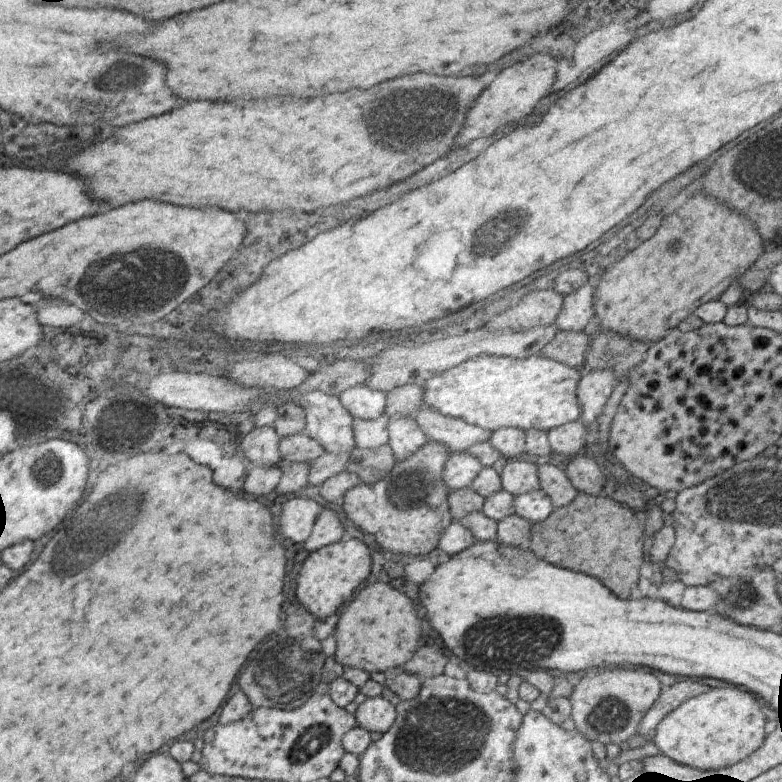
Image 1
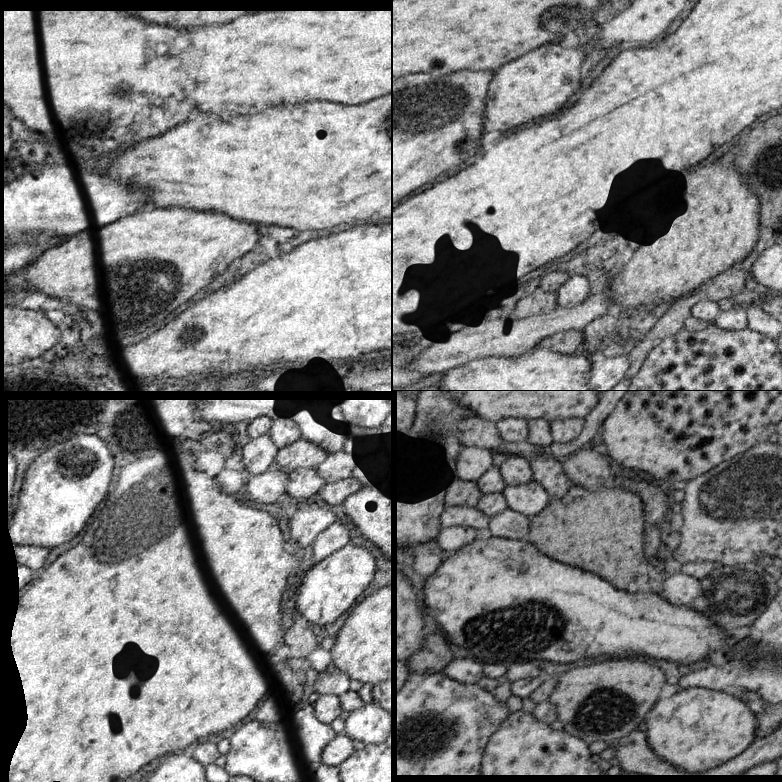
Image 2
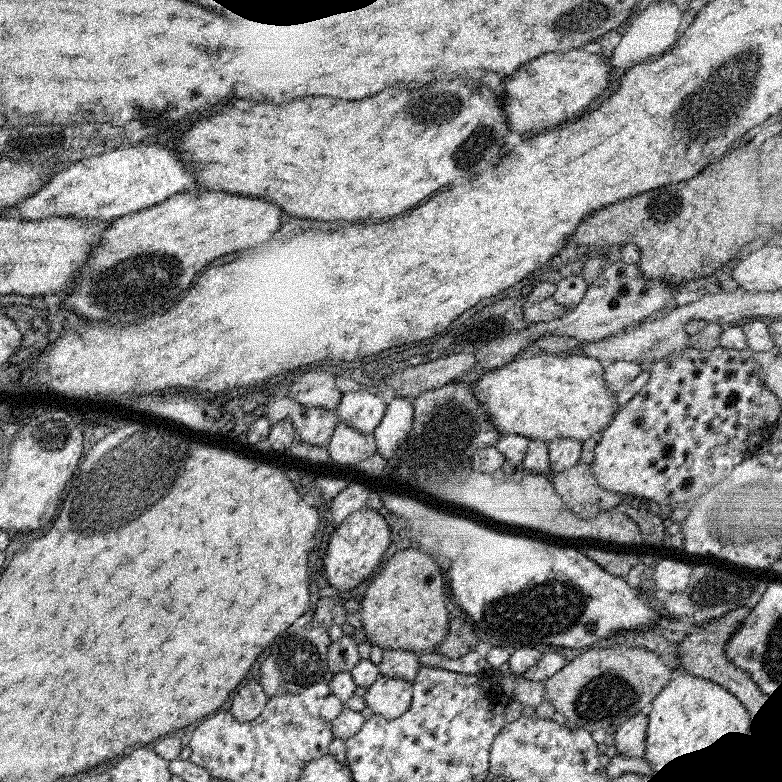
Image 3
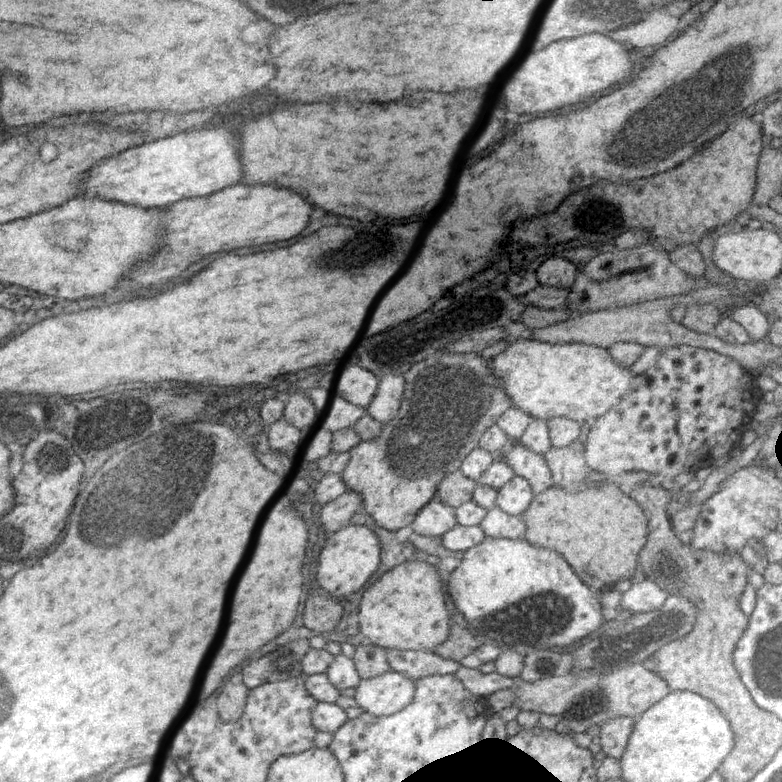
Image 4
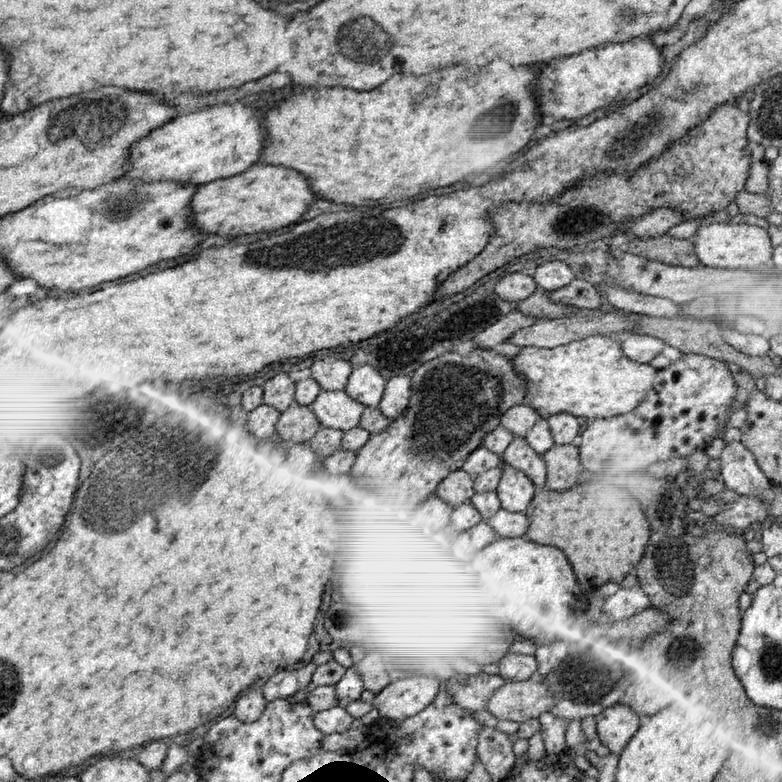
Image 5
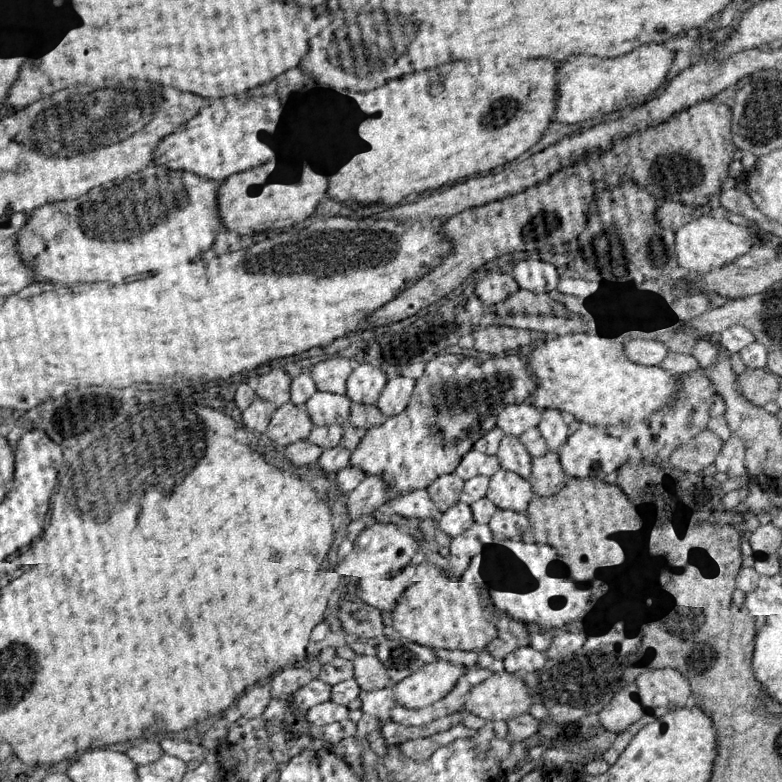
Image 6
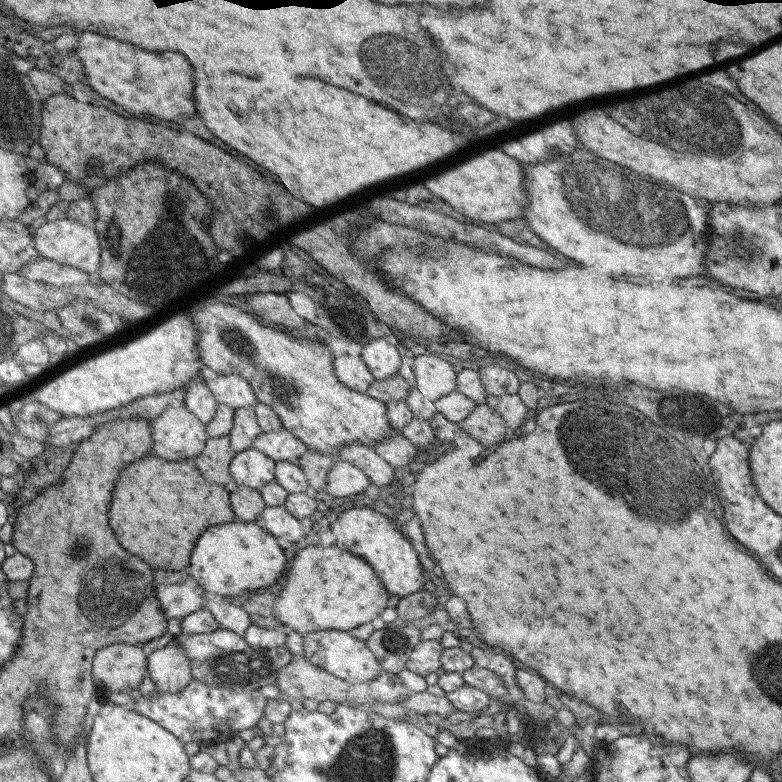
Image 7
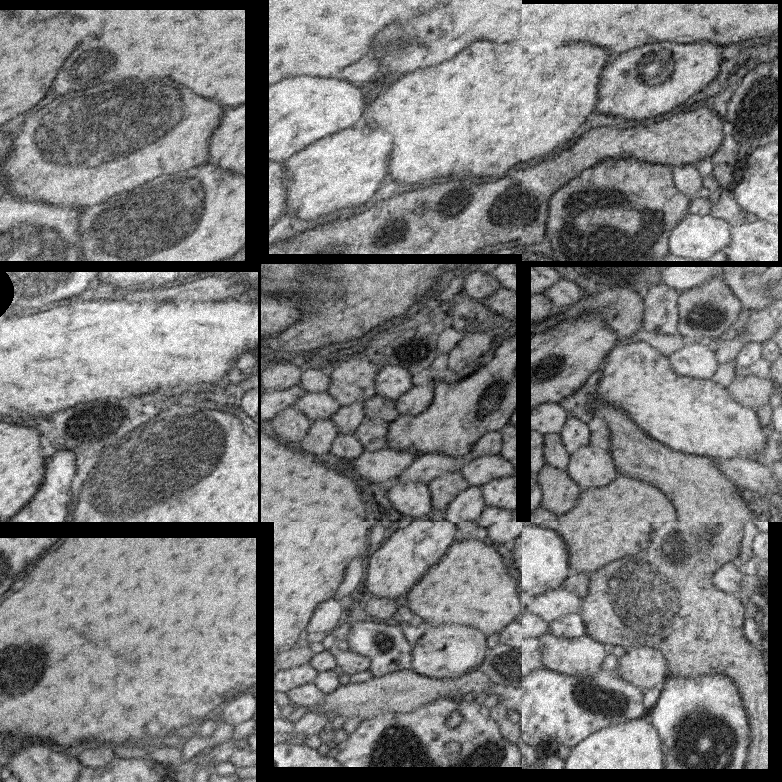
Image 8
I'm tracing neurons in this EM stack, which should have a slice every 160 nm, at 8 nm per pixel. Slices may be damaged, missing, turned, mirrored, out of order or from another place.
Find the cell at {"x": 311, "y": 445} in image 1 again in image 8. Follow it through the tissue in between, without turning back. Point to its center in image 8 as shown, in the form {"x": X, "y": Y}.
{"x": 290, "y": 425}

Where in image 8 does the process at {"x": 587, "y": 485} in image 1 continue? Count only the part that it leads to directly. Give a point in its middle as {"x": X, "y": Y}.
{"x": 559, "y": 493}

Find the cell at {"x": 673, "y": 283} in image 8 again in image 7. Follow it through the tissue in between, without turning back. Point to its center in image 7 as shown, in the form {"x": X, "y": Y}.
{"x": 45, "y": 272}

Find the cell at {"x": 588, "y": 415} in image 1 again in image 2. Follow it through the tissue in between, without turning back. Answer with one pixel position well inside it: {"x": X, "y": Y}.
{"x": 605, "y": 373}

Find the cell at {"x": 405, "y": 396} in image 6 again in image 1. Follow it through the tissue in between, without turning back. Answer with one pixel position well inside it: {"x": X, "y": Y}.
{"x": 405, "y": 438}

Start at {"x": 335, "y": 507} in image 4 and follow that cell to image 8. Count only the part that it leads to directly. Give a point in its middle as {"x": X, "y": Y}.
{"x": 428, "y": 466}

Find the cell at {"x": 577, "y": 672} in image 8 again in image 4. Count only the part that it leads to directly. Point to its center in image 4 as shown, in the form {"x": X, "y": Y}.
{"x": 615, "y": 733}

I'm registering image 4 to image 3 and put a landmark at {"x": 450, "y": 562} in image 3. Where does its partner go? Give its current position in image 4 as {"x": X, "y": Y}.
{"x": 438, "y": 576}

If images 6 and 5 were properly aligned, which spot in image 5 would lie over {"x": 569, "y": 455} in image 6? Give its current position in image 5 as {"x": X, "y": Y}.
{"x": 576, "y": 452}

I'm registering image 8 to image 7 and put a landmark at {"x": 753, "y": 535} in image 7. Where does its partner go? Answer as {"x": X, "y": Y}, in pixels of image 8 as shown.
{"x": 28, "y": 546}

